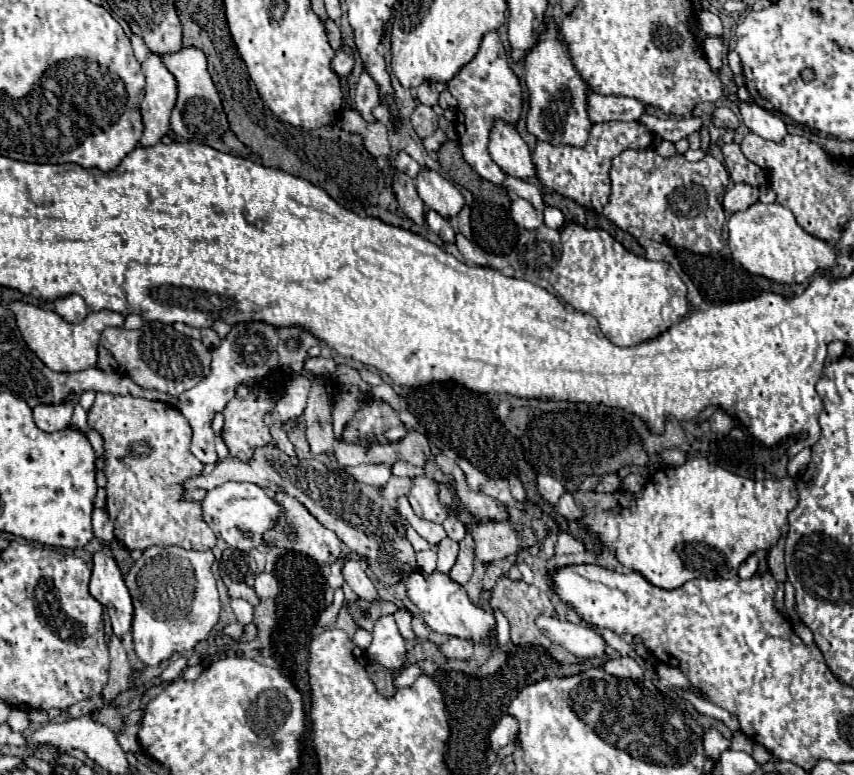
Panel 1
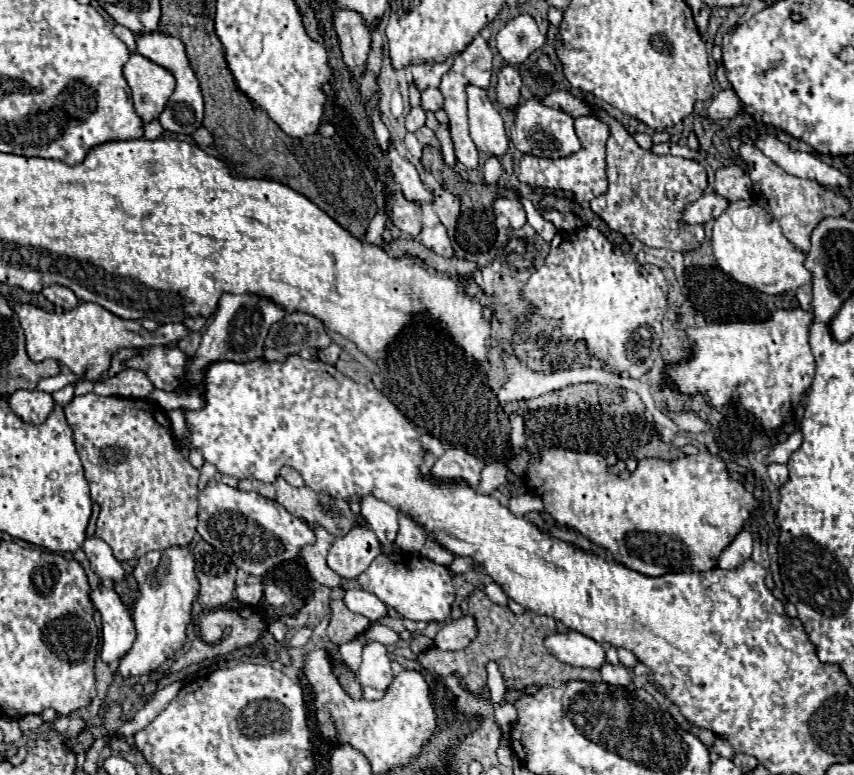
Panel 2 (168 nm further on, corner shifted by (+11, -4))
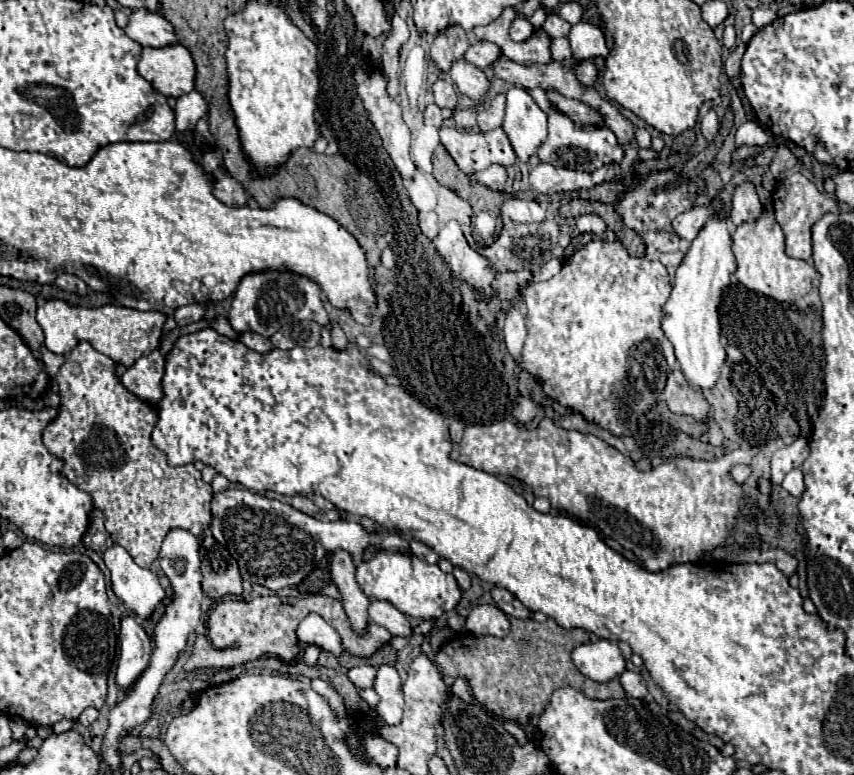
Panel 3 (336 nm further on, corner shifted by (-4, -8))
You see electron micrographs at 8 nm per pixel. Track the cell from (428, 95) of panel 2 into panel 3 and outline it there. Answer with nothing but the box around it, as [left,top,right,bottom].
[431,79,457,109]

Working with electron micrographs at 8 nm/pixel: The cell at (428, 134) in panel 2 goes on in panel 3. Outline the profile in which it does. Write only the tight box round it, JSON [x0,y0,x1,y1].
[439,127,515,175]

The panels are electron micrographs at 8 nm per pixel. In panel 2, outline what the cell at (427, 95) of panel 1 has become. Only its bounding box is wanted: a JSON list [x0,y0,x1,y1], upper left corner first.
[412,59,452,91]

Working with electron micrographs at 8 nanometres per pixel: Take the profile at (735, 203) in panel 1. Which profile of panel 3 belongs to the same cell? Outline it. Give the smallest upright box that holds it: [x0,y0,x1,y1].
[673,207,713,241]

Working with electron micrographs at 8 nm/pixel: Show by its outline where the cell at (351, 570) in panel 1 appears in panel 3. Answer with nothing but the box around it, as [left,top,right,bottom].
[369,601,411,637]

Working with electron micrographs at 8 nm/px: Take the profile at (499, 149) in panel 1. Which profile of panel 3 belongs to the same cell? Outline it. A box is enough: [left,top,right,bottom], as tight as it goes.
[449,59,489,103]

